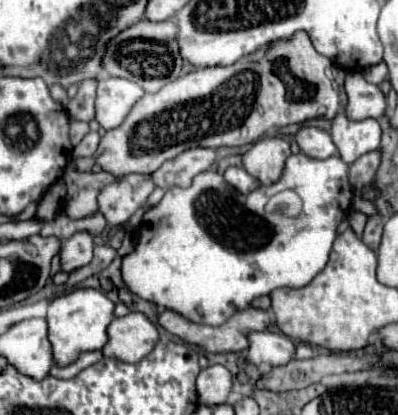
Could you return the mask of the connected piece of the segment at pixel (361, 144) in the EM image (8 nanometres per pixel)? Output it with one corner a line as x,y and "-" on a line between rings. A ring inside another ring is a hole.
341,110
333,118
331,138
333,138
333,144
337,146
339,156
345,162
351,164
359,156
379,148
379,144
381,144
381,126
379,126
379,122
375,118
353,122

